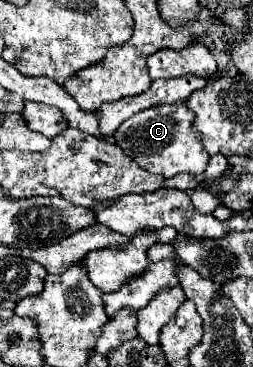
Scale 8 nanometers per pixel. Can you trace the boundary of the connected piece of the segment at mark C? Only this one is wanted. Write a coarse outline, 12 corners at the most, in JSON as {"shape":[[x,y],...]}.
{"shape":[[184,103],[126,119],[114,141],[146,171],[198,175],[208,163]]}

